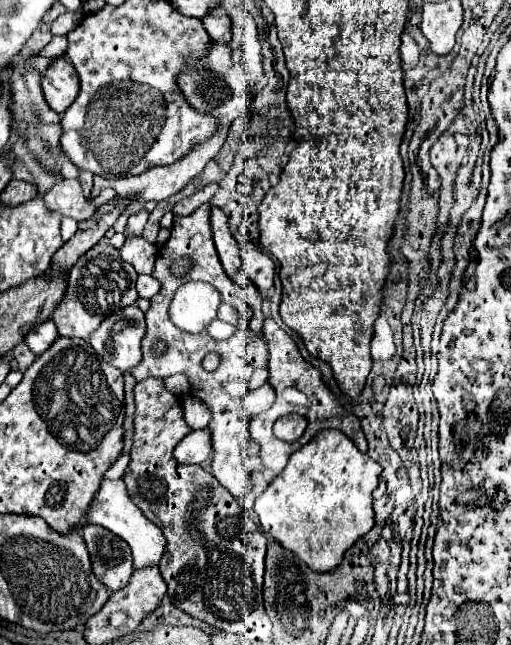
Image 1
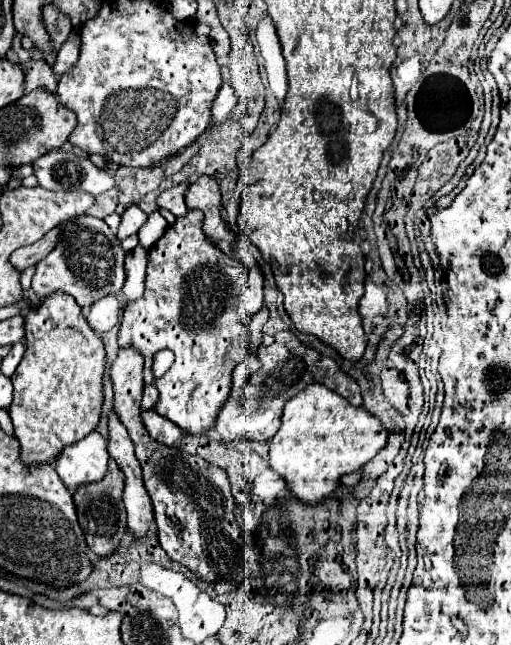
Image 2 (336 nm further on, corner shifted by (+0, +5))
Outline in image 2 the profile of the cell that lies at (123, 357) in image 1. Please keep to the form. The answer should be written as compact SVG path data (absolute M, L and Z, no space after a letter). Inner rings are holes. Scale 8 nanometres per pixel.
M114 295L102 297L100 301L96 301L96 305L90 305L90 311L86 315L88 325L96 331L96 333L104 333L110 331L116 323L118 323L118 299Z

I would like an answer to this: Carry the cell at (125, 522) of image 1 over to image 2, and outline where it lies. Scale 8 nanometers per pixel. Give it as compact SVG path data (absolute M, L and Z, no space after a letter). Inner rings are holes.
M92 431L88 437L66 445L60 457L56 457L54 467L68 491L74 493L80 485L100 481L106 475L108 459L106 439L98 431Z

